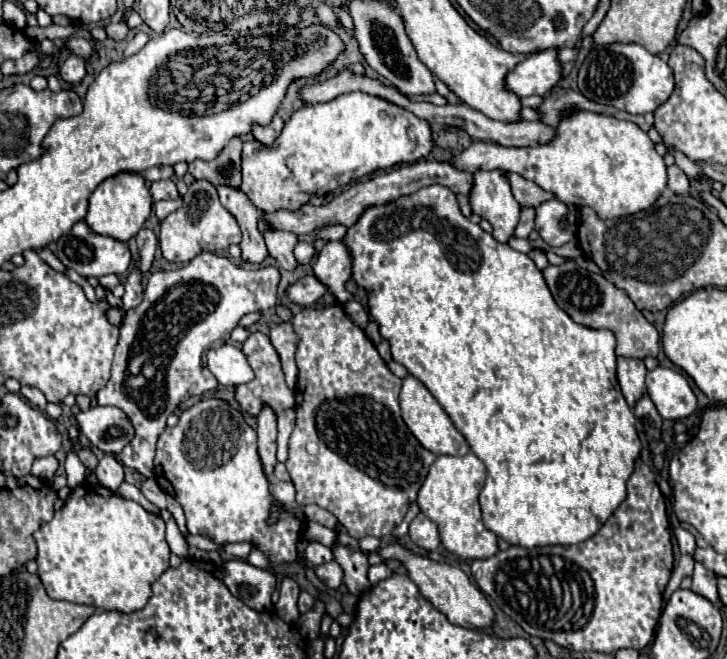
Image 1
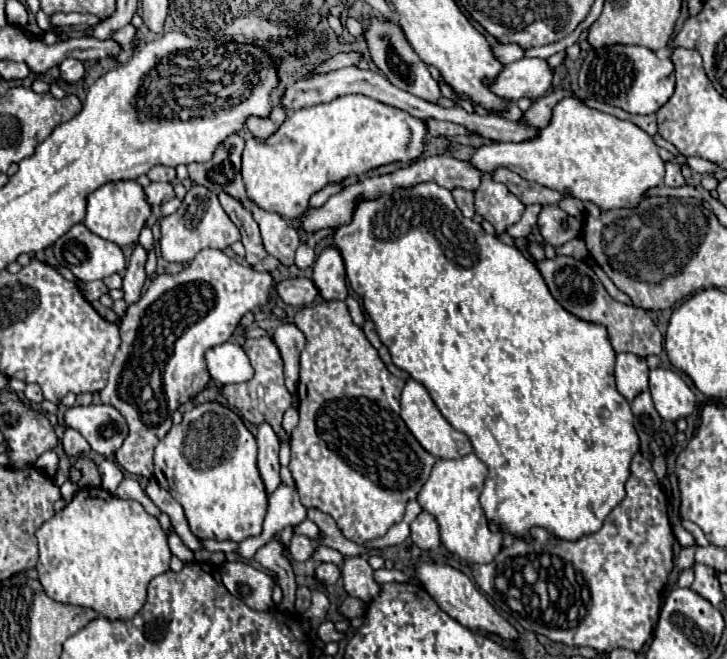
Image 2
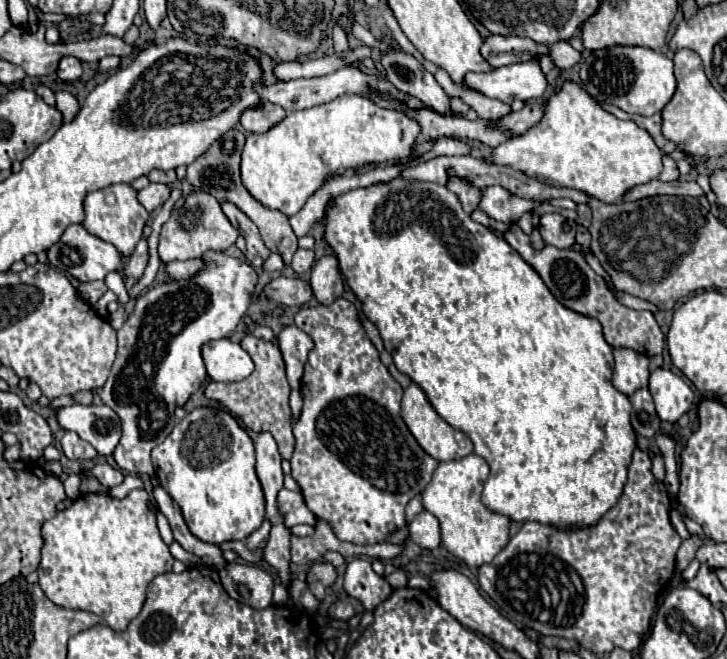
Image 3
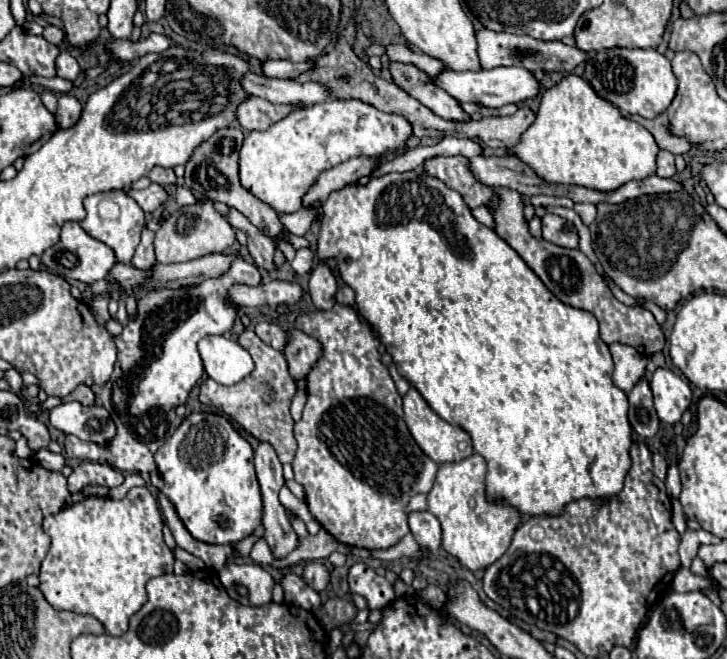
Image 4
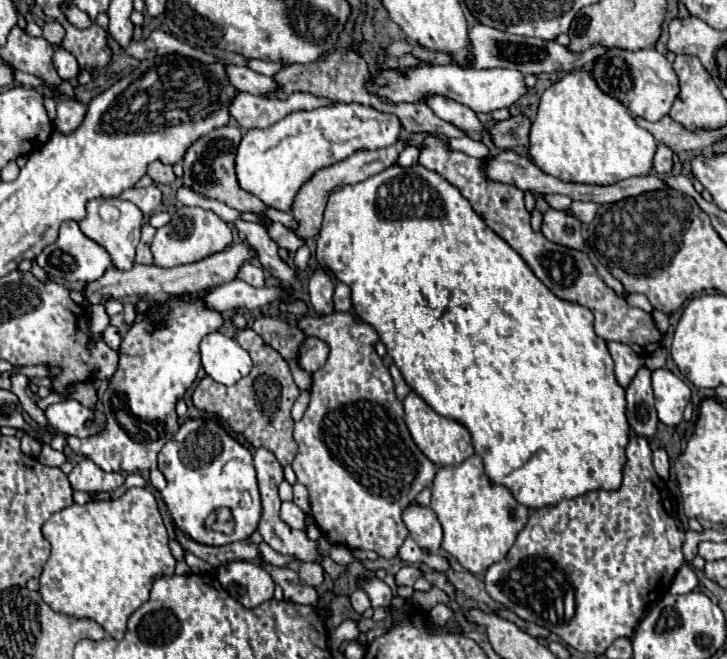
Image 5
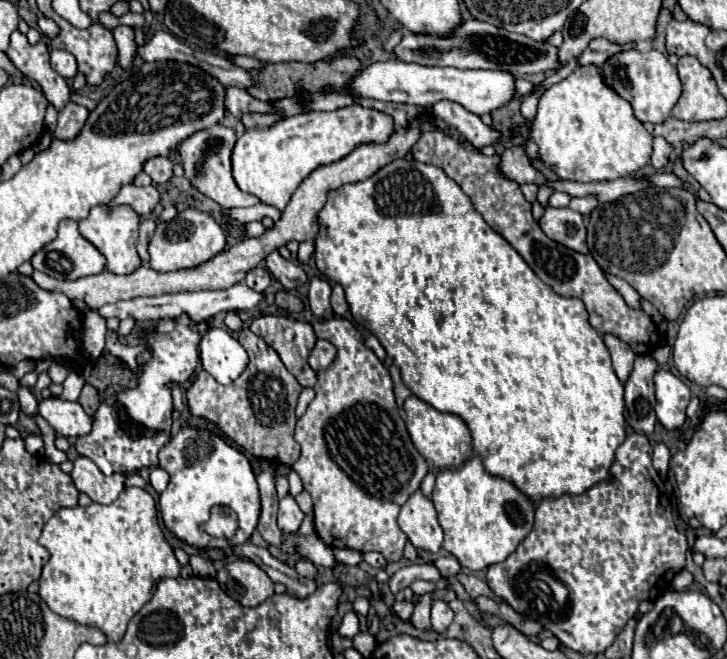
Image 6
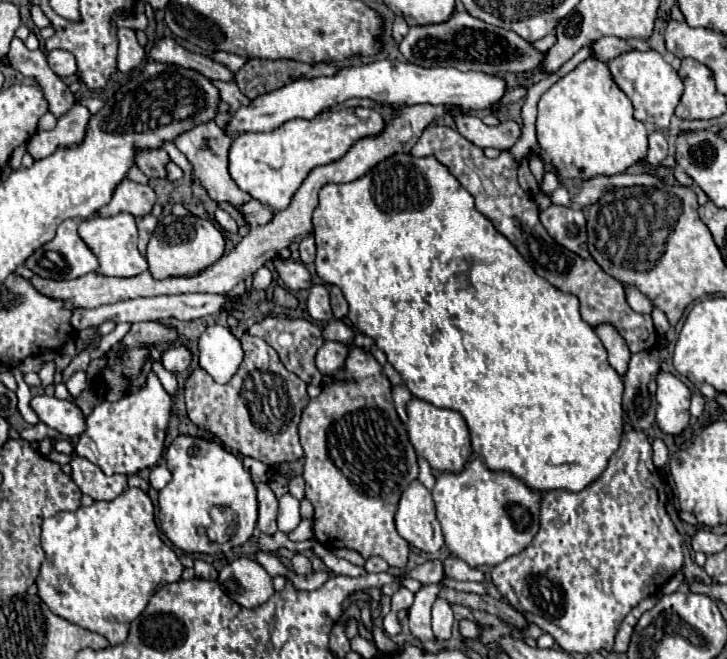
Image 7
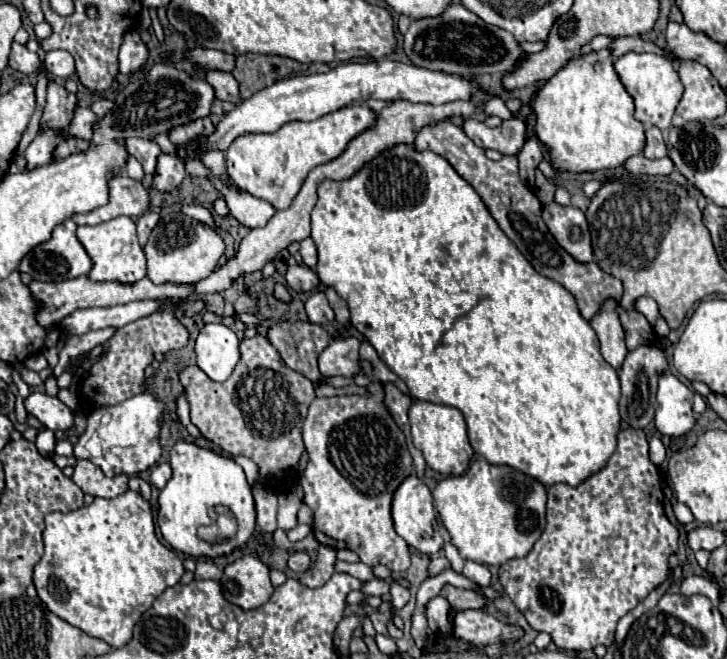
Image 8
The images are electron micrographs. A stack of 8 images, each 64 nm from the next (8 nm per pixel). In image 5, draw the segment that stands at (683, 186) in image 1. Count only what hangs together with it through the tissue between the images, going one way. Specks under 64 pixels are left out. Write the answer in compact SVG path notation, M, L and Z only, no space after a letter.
M658 142L658 150L654 154L654 170L660 176L670 174L670 170L672 170L672 150L662 142Z

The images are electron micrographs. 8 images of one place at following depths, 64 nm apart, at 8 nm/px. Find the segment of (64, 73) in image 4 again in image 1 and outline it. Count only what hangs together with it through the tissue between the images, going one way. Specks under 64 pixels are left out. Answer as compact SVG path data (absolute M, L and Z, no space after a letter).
M68 56L64 60L64 64L60 66L60 78L68 84L80 82L84 78L84 74L86 74L86 66L80 56Z

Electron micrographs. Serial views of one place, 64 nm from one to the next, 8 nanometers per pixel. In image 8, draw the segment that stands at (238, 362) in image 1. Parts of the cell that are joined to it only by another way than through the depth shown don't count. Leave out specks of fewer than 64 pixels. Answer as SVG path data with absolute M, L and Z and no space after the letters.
M206 324L196 338L196 362L208 378L216 382L228 380L236 362L240 340L224 324Z

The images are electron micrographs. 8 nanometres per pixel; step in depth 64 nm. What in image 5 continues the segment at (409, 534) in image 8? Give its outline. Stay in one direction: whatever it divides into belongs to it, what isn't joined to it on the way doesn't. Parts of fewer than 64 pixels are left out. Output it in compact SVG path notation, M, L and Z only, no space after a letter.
M410 502L402 512L402 522L410 532L410 538L430 554L436 554L442 544L442 526L430 506Z

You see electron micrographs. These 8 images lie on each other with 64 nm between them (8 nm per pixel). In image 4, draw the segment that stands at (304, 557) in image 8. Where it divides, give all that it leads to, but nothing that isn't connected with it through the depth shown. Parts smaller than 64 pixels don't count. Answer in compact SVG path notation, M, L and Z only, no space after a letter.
M308 562L308 564L304 566L302 578L304 578L304 582L306 582L310 588L314 588L316 592L320 592L320 590L326 588L326 584L328 584L328 580L330 580L330 572L328 572L326 566L320 564L320 562Z

